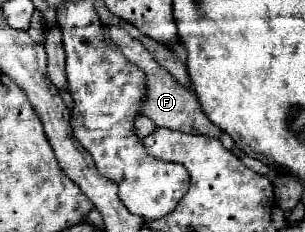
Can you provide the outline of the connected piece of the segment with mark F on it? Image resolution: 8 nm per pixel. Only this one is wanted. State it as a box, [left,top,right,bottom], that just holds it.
[106,26,220,136]

